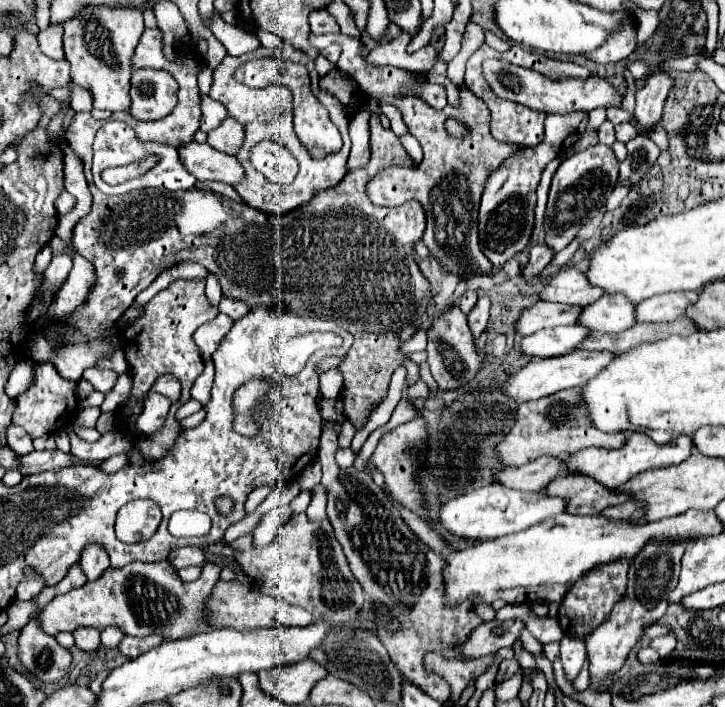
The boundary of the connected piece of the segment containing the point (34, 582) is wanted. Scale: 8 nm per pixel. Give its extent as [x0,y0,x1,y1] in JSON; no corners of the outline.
[17,567,47,601]

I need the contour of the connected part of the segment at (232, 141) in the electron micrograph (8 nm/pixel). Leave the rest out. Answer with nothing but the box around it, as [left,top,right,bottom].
[207,117,243,155]

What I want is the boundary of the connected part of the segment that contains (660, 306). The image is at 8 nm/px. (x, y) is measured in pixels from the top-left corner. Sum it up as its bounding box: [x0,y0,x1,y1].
[635,293,691,323]

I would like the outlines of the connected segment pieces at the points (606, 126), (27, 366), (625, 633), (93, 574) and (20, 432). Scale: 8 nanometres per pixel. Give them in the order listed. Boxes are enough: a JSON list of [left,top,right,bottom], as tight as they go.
[[599,121,615,147],[5,361,33,399],[585,541,689,689],[81,543,111,581],[6,424,34,455]]

